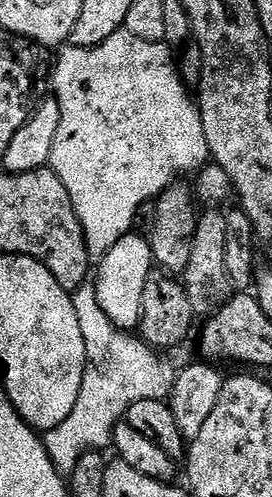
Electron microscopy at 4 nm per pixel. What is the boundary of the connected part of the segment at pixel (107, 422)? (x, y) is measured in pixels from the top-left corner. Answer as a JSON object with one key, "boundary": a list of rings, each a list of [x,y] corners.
{"boundary":[[[82,286],[71,292],[71,296],[74,301],[74,313],[78,313],[78,325],[82,329],[82,337],[86,341],[86,369],[82,377],[82,389],[78,393],[78,402],[74,404],[74,413],[70,413],[70,417],[66,417],[62,425],[45,431],[42,435],[46,453],[50,453],[50,461],[62,473],[70,473],[74,465],[78,465],[78,457],[82,457],[87,451],[111,448],[116,424],[127,416],[130,405],[143,399],[167,400],[172,394],[178,374],[177,368],[174,369],[166,360],[159,359],[156,356],[159,354],[143,339],[114,326],[110,317],[102,313],[102,305],[98,305],[95,286]]]}

